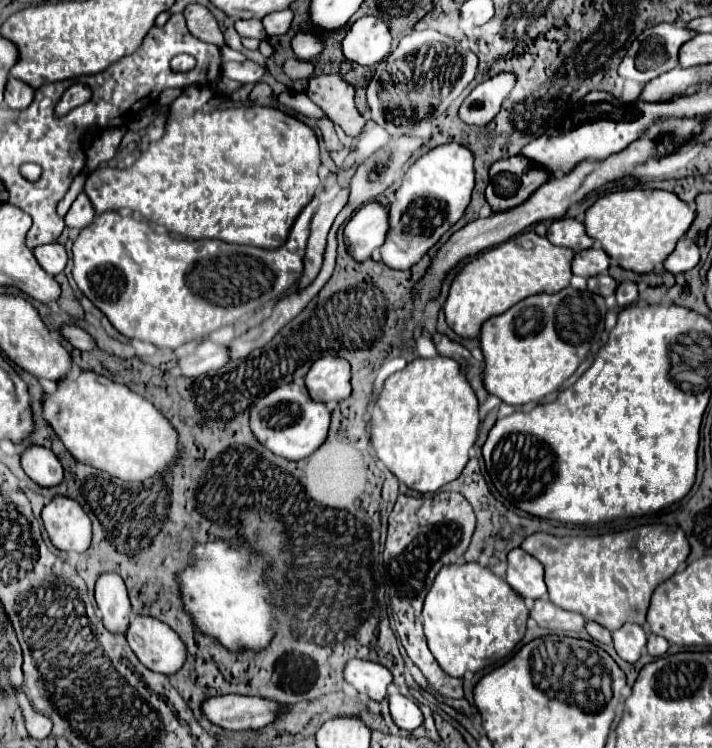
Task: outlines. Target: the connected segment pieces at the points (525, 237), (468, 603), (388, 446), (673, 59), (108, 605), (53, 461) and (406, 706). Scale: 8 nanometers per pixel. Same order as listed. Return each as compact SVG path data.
M534 231L520 233L518 237L480 253L462 267L450 287L450 295L444 305L446 323L460 337L478 337L486 319L502 315L502 311L508 311L518 301L538 293L558 293L568 287L572 279L572 257L572 249L556 247L546 236L538 236Z
M478 563L444 565L424 601L424 633L428 647L450 677L480 671L502 661L524 637L528 607L512 587Z
M442 355L432 359L416 359L408 363L406 369L390 375L370 413L370 435L378 459L398 477L398 481L420 493L434 493L446 483L458 479L468 463L468 451L478 439L478 425L480 417L476 393L472 391L460 365Z
M658 23L650 29L644 29L630 45L626 57L622 59L620 67L618 67L618 75L624 79L634 79L634 81L650 81L670 69L678 67L678 49L682 47L682 43L686 43L688 39L692 39L696 33L690 31L684 23Z
M108 573L108 575L102 575L96 583L96 603L98 603L98 609L102 613L102 623L104 627L110 631L110 633L126 633L128 625L130 625L130 599L128 599L128 593L126 593L126 585L122 581L122 577L114 575L114 573Z
M32 445L22 453L22 469L40 487L56 487L64 479L62 465L56 455L50 449L38 445Z
M396 693L396 695L388 697L388 703L390 703L392 721L402 731L414 731L416 727L422 725L422 711L418 709L418 705L412 699Z

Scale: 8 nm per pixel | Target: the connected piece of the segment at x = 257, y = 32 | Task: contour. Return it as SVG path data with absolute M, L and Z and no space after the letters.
M248 19L248 21L236 21L236 31L240 37L254 37L254 39L266 39L266 31L262 27L260 19Z

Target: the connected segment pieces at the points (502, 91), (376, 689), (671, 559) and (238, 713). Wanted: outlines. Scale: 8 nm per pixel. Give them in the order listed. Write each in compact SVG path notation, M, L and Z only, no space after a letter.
M510 71L498 73L494 77L490 77L488 81L480 83L462 103L460 107L460 119L464 123L472 123L472 125L486 125L490 123L496 113L500 111L502 101L510 95L510 91L514 89L516 83L516 75Z
M352 659L344 665L344 679L358 693L368 695L374 701L382 701L386 697L386 687L392 683L392 673L374 661Z
M642 525L634 535L614 533L598 537L554 537L548 533L532 533L520 547L544 565L548 599L554 605L568 611L578 611L580 615L600 623L608 631L616 631L624 623L644 625L652 591L658 587L658 583L672 577L690 553L686 535L678 525Z
M218 695L202 701L202 715L224 729L246 731L260 729L280 717L284 703L276 703L262 697L242 695Z

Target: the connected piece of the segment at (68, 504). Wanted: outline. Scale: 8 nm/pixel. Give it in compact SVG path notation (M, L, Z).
M54 497L44 507L42 521L56 549L84 553L90 547L90 519L76 501L70 501L66 497Z

